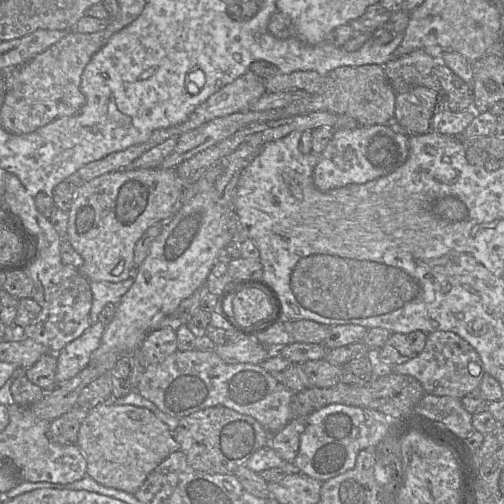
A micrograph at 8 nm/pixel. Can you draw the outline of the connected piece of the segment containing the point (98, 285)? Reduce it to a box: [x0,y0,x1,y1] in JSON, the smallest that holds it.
[89,268,138,324]

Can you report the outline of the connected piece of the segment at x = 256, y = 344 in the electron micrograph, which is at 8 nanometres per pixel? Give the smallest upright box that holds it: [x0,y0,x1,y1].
[213,337,271,364]

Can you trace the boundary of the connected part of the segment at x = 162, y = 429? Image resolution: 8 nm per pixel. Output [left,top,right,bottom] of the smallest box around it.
[77,402,180,494]

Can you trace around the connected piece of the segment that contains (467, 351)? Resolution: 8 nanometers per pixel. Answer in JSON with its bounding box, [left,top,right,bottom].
[393,331,485,399]

